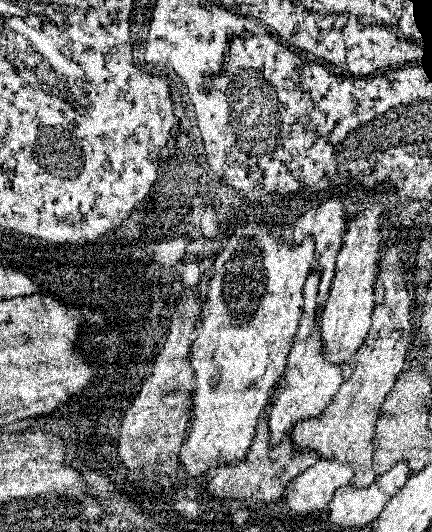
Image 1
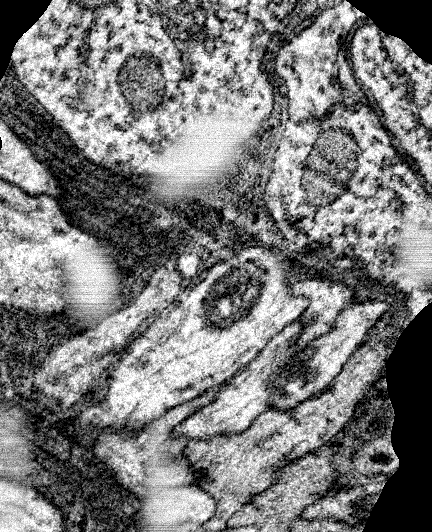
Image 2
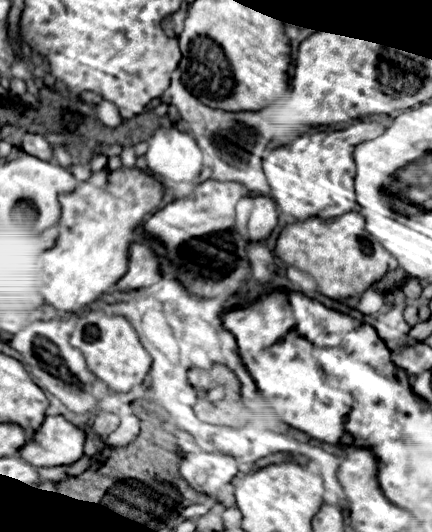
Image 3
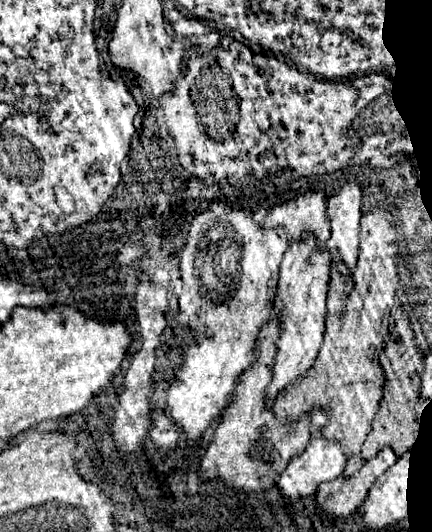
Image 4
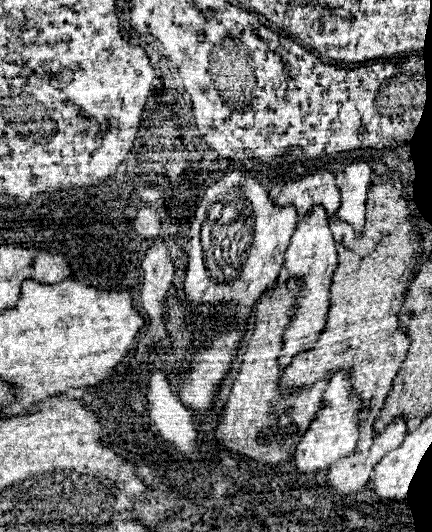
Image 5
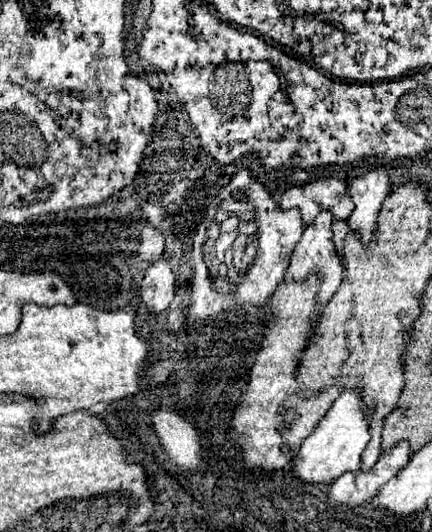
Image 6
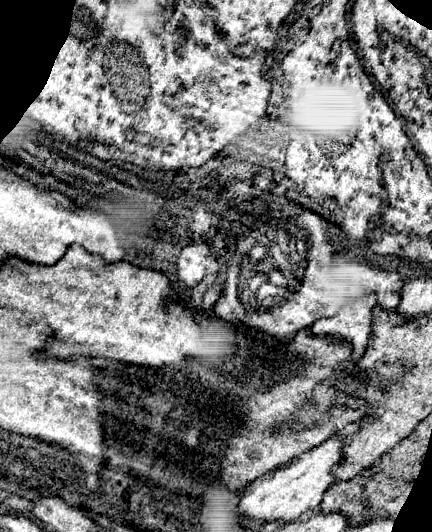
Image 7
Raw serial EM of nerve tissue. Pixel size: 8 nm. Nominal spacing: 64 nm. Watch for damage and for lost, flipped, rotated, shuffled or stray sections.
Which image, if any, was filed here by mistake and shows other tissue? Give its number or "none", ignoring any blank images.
3

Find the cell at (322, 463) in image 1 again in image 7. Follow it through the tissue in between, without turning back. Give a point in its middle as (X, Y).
(292, 489)

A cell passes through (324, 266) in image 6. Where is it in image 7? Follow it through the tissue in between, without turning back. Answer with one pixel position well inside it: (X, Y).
(352, 324)

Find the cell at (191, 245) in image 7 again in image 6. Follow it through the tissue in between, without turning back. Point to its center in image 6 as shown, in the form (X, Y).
(158, 286)

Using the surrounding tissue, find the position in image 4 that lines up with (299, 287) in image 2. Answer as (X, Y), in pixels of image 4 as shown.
(267, 229)

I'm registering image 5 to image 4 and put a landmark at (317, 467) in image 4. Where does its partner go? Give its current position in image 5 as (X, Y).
(326, 453)

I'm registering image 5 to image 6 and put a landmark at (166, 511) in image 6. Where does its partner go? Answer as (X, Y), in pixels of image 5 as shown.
(166, 498)

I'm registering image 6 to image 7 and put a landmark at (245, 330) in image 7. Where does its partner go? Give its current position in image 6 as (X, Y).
(232, 303)

